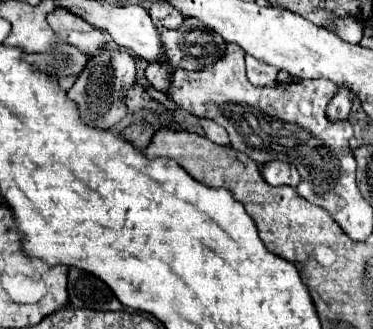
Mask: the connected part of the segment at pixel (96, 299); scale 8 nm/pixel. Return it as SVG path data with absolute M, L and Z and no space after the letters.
M77 267L69 269L69 303L71 307L83 307L93 311L121 311L121 301L113 291L95 275L79 271Z

